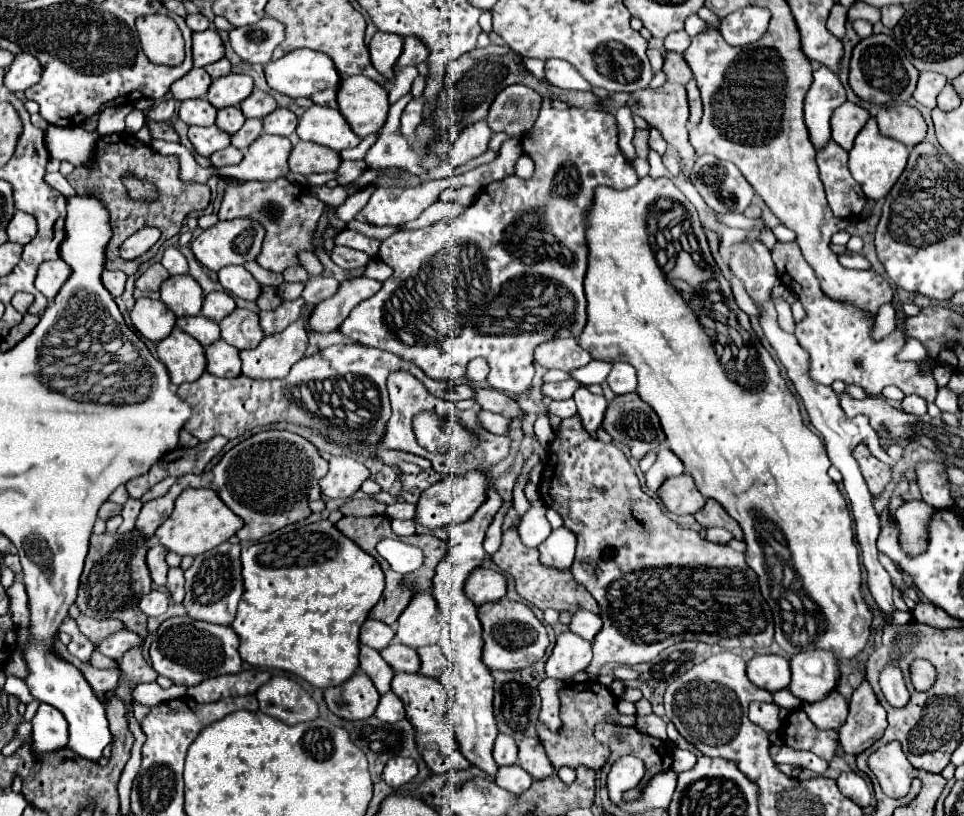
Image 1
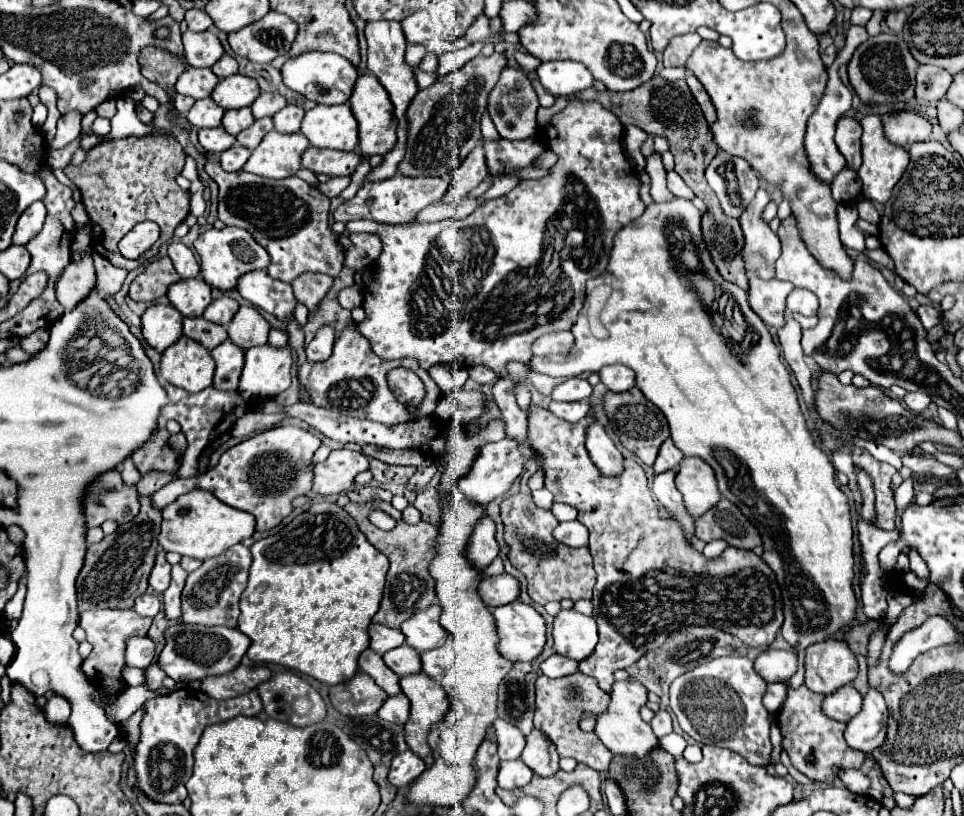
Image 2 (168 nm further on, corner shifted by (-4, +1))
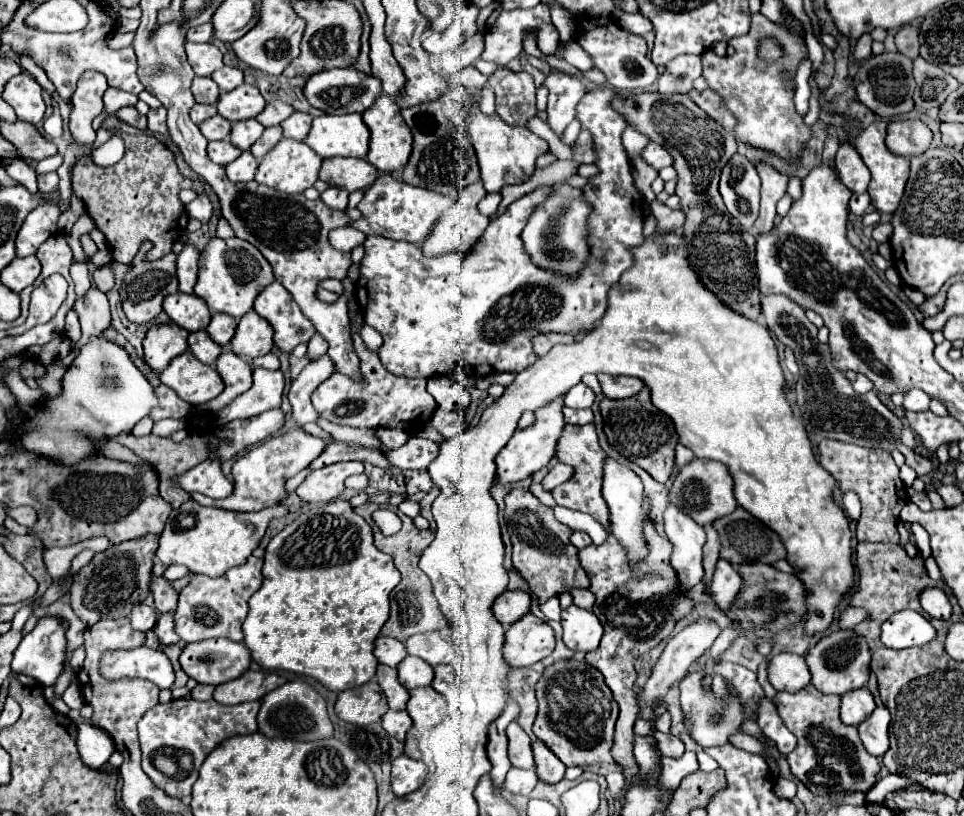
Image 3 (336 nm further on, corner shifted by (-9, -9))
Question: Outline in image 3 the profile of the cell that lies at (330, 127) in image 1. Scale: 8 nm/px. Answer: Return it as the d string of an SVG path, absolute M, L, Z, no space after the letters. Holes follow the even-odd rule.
M323 114L313 120L313 128L305 140L321 158L333 158L333 156L353 156L353 154L365 154L369 150L369 128L363 124L361 114L341 114L331 116Z

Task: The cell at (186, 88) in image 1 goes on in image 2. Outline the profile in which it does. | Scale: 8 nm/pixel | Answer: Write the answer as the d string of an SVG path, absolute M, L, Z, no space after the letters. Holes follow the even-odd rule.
M188 68L176 82L176 92L192 96L194 100L208 98L216 86L218 78L210 68Z

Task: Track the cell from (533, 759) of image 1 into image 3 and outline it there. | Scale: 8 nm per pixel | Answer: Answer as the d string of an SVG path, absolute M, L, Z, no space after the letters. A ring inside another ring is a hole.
M541 740L533 742L533 756L535 756L535 772L541 782L555 784L555 782L563 780L565 766Z

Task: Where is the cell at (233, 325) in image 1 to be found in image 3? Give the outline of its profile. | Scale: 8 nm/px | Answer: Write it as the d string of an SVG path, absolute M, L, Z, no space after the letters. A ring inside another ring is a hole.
M251 310L247 316L239 320L237 332L231 340L231 348L241 358L257 358L273 348L273 328L259 316L255 310Z

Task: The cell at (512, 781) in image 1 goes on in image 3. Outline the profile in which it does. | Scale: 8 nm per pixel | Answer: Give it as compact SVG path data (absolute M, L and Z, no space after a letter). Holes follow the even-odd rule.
M511 768L507 772L505 784L503 788L509 790L511 794L521 794L521 796L529 796L531 790L537 784L537 776L535 770L521 770L521 768Z

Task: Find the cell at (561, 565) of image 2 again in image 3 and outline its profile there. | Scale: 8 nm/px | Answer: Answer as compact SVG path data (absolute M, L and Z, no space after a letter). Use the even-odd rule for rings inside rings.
M513 490L505 498L505 522L513 542L513 566L527 580L531 592L539 602L547 602L553 596L571 592L573 588L589 588L589 576L581 568L577 548L569 542L571 530L555 520L553 510L533 498L529 490Z

